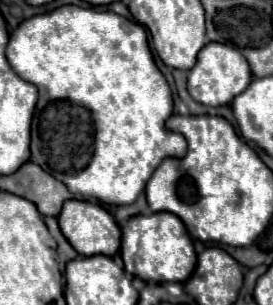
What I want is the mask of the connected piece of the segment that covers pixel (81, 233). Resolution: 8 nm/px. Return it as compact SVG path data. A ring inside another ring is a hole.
M70 199L62 207L62 213L58 215L60 229L64 237L70 241L70 245L80 253L80 255L108 255L112 257L120 249L120 229L114 221L114 217L98 203L92 201L82 201L82 199Z

